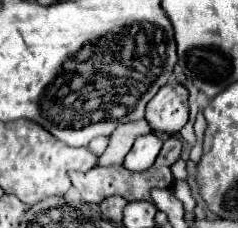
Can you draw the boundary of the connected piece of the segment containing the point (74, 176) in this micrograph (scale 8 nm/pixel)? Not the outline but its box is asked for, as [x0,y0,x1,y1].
[69,137,181,203]

